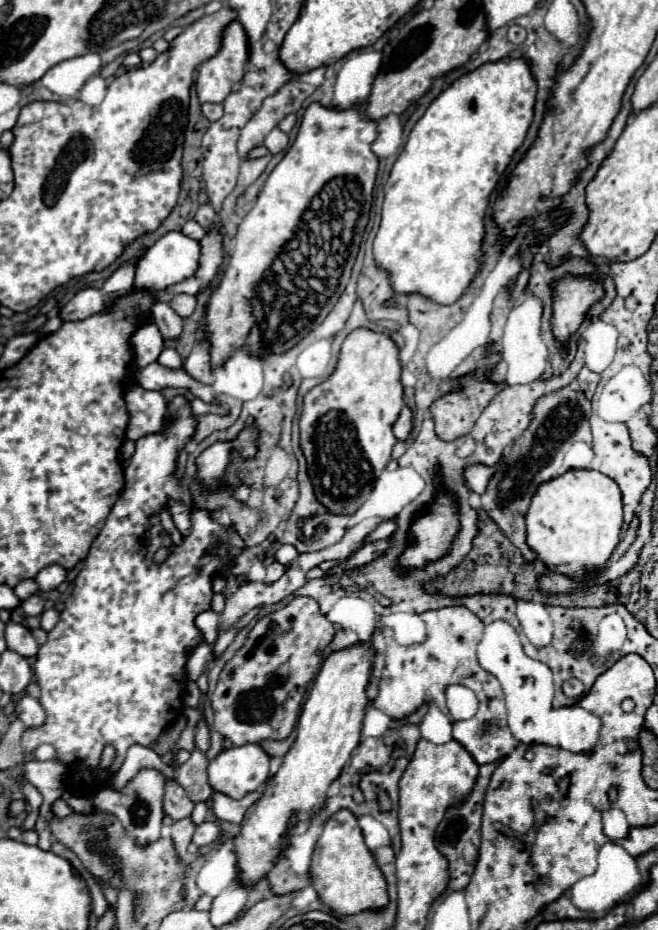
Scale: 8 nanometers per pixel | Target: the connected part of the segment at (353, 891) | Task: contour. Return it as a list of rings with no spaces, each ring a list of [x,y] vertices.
[[[338,810],[338,814],[340,812],[342,820],[338,816],[332,816],[316,842],[310,864],[310,880],[320,900],[338,914],[358,914],[368,908],[386,906],[386,882],[380,868],[376,866],[372,852],[364,844],[356,816],[350,810]]]

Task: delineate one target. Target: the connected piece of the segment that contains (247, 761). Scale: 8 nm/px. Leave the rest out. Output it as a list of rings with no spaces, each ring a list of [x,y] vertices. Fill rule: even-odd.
[[[260,744],[234,746],[220,752],[208,766],[208,780],[212,790],[224,792],[238,800],[250,792],[260,790],[270,772],[270,756]]]

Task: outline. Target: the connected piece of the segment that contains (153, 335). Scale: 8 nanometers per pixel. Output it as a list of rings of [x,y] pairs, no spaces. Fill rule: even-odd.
[[[142,324],[134,332],[130,342],[134,346],[134,364],[138,368],[146,368],[148,364],[156,362],[160,352],[164,350],[164,340],[162,340],[156,324]]]

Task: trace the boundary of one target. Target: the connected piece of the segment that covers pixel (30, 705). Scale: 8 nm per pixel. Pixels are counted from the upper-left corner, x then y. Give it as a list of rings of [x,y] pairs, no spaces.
[[[22,696],[20,702],[16,704],[16,710],[14,710],[16,718],[22,720],[28,728],[36,728],[36,726],[42,726],[44,724],[44,708],[40,706],[40,702],[32,696]]]

